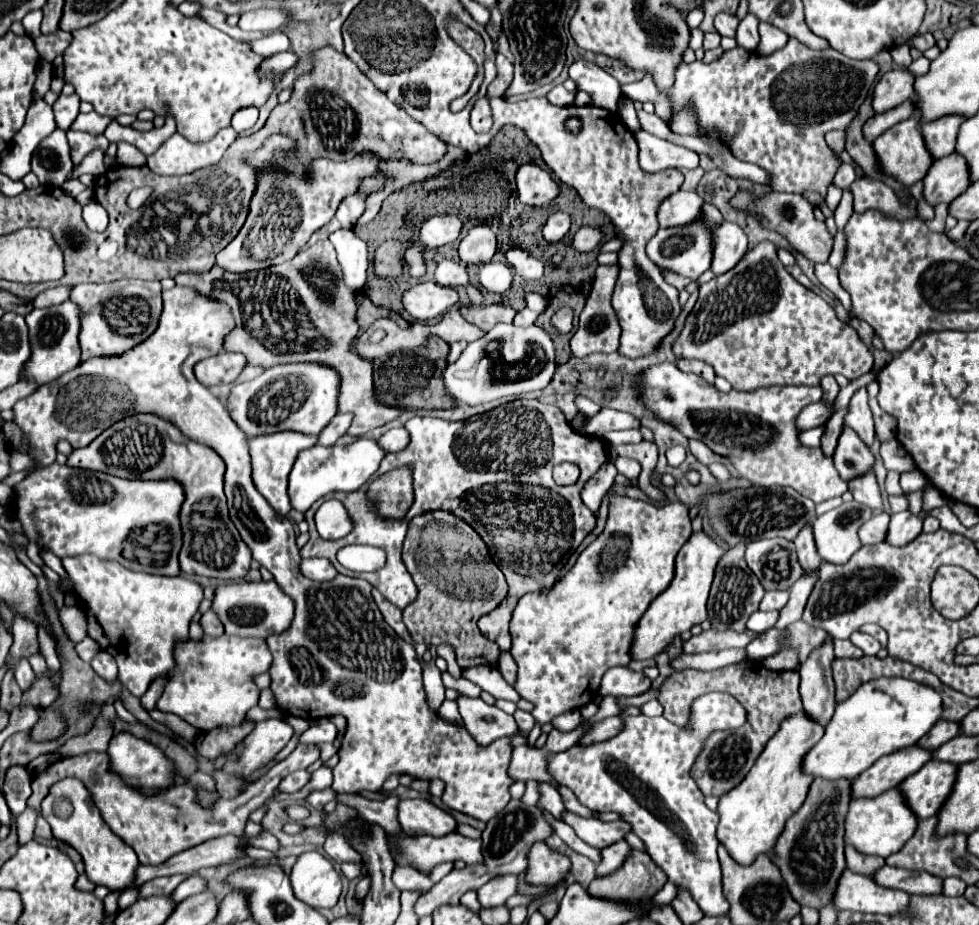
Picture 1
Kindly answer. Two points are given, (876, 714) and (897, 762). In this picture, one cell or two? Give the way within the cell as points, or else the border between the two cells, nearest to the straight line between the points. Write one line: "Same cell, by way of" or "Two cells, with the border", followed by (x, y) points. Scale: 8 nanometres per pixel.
Two cells, with the border (870, 768), (877, 760), (884, 758), (886, 755), (891, 755), (896, 753), (896, 751), (901, 751), (906, 749), (906, 747), (917, 744)

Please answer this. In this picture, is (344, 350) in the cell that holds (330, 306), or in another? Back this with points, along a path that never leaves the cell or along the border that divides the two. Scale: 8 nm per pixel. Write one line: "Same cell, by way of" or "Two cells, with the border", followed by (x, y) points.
Same cell, by way of (337, 328)

